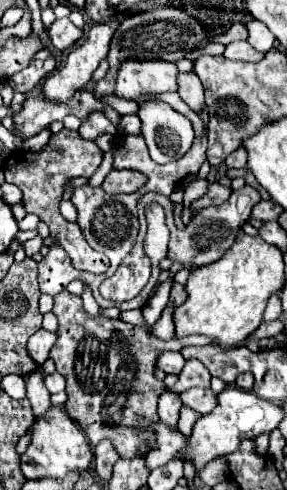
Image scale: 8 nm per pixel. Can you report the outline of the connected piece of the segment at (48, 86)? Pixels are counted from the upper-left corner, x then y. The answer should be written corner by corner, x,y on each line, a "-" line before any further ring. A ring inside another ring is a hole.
115,16
115,18
111,18
109,22
95,24
95,26
89,30
89,34
87,34
85,42
81,44
81,48
73,48
71,54
67,56
65,66
63,66
59,72
51,74
51,76
43,82
41,92
43,92
43,96
45,96
47,100
51,100
51,102
59,102
59,104
65,104
65,102
67,102
77,90
81,90
81,88
91,80
91,76
93,76
95,68
99,66
99,62
101,62
103,58
107,58
109,42
111,42
113,32
115,32
117,26
119,26
119,20
121,20
121,16

